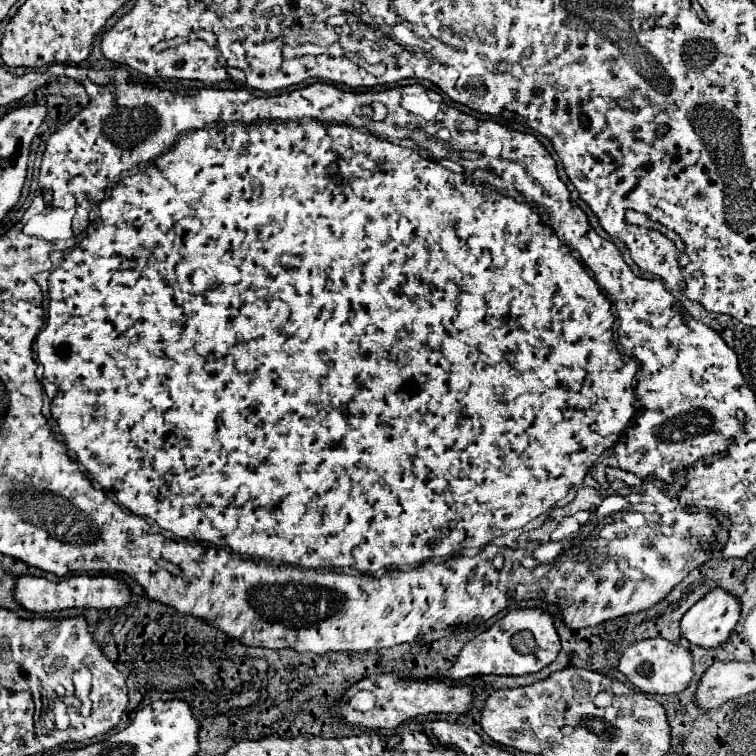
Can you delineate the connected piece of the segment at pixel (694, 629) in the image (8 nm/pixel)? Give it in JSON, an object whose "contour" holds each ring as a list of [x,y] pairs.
{"contour":[[[715,588],[691,606],[681,620],[681,634],[695,646],[721,646],[739,620],[741,604],[729,592]]]}

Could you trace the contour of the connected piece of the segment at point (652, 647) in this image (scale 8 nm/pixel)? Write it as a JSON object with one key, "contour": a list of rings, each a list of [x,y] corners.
{"contour":[[[647,638],[629,646],[619,660],[619,670],[631,680],[631,684],[651,694],[679,694],[691,684],[695,676],[691,652],[665,638]]]}

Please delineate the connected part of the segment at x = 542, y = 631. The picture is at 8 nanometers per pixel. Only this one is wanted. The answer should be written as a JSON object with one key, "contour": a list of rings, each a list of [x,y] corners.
{"contour":[[[519,608],[519,610],[511,610],[507,616],[497,620],[487,632],[467,642],[467,646],[461,650],[451,670],[439,676],[451,678],[451,680],[463,680],[477,674],[525,676],[525,674],[533,674],[549,666],[557,658],[559,650],[561,650],[561,642],[553,626],[553,616],[541,610]]]}

